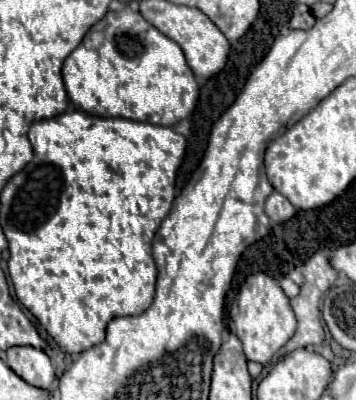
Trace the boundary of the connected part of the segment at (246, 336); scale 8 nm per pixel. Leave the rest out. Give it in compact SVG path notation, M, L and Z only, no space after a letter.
M257 272L247 276L245 284L239 290L237 304L239 304L239 312L235 318L235 332L243 342L243 352L247 360L269 364L273 354L293 336L297 328L297 320L291 310L289 298L285 296L277 280L273 280L265 272Z

